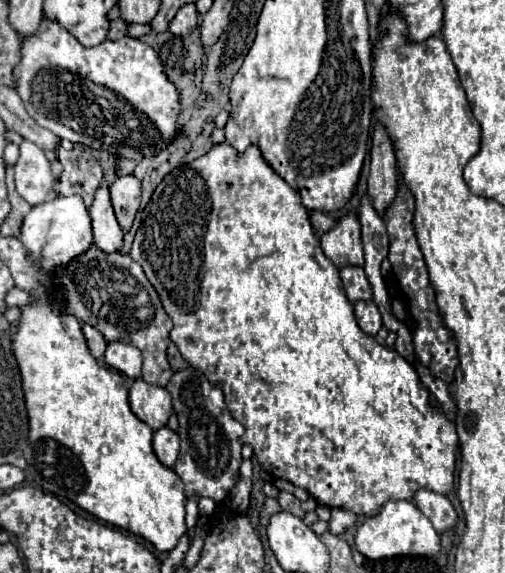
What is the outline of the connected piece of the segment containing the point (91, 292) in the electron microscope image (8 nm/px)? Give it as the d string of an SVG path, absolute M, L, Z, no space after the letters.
M91 246L83 256L75 258L69 264L69 270L63 268L59 276L53 278L55 284L61 284L65 294L65 306L81 322L95 326L107 342L133 344L143 352L143 380L165 388L173 372L169 368L165 350L169 346L169 332L173 328L169 316L165 314L161 300L137 262L131 268L131 256L121 252L103 254Z

